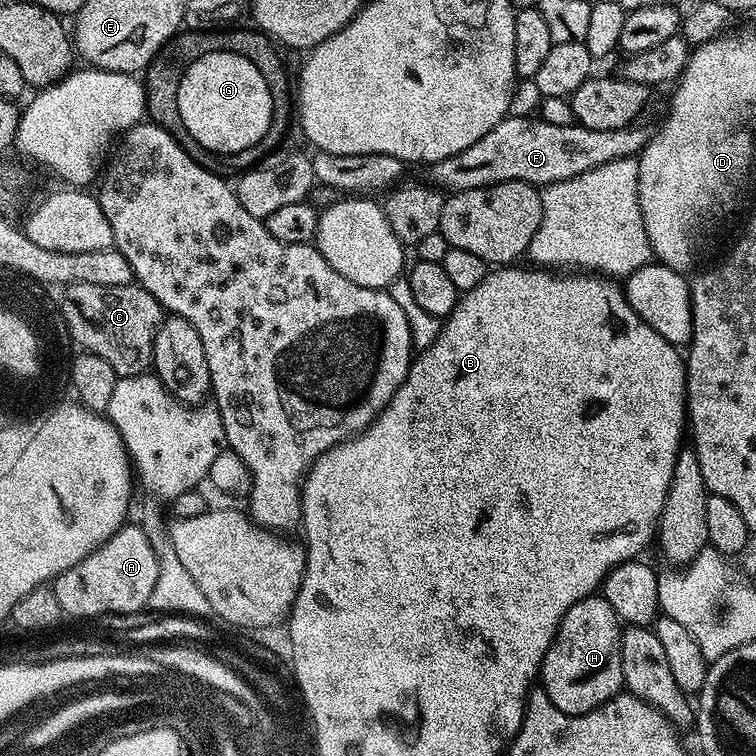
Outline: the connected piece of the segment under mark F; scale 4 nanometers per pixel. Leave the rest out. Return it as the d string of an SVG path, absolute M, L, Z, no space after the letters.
M505 116L502 122L498 122L498 126L494 126L494 130L482 134L474 146L466 146L466 150L450 158L442 158L437 164L427 165L427 179L435 187L449 193L485 188L511 180L543 186L569 180L618 158L636 156L648 143L650 135L649 129L641 126L590 130L578 123L551 125L533 116Z

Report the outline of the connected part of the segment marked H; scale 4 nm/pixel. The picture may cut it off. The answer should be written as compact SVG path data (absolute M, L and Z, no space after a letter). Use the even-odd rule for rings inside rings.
M593 594L574 602L570 610L562 618L562 622L556 631L554 642L548 647L548 653L544 656L544 663L540 665L539 679L544 679L542 691L558 706L558 710L565 712L567 716L585 716L590 710L606 703L611 696L621 695L624 688L624 675L622 674L622 662L620 661L620 634L622 621L616 616L610 602L603 595Z

